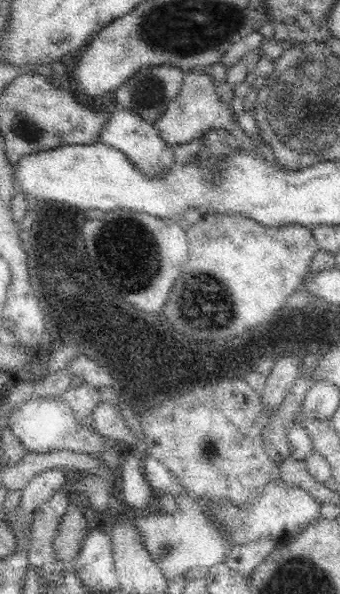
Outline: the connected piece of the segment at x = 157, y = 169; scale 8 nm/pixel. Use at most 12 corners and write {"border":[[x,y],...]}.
{"border":[[117,101],[102,142],[148,178],[175,164],[154,126]]}

